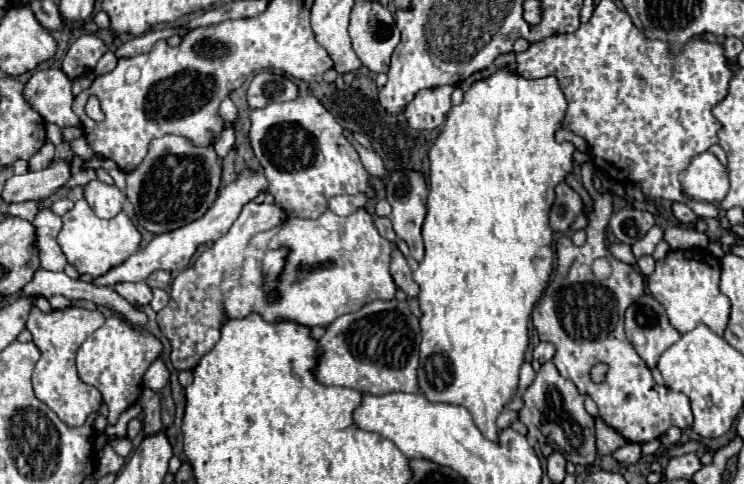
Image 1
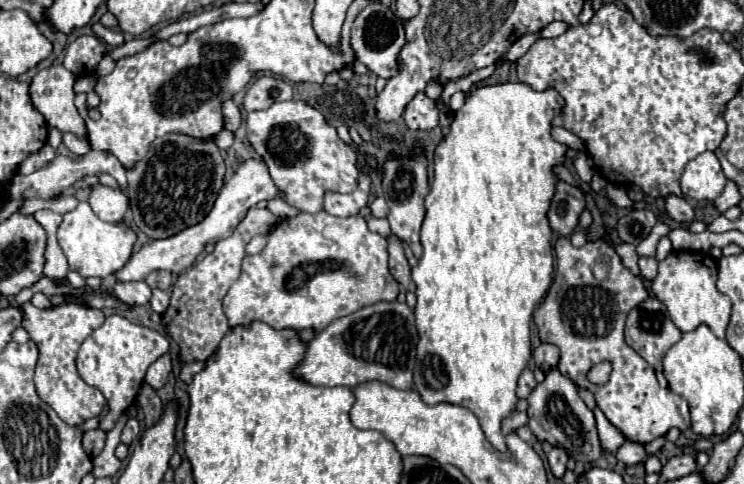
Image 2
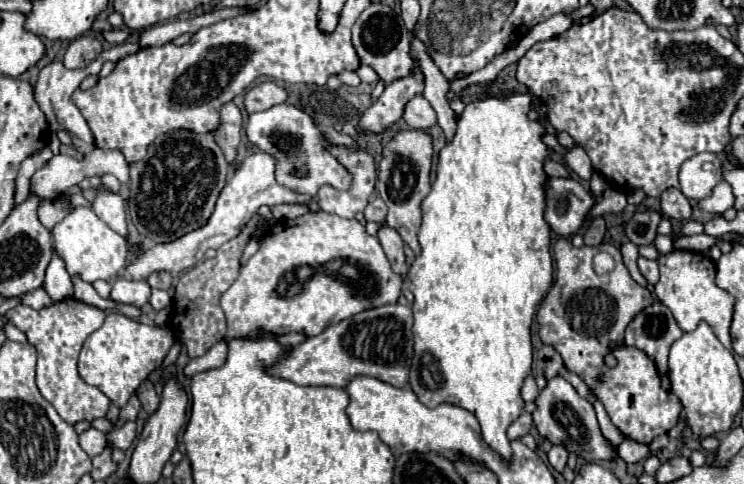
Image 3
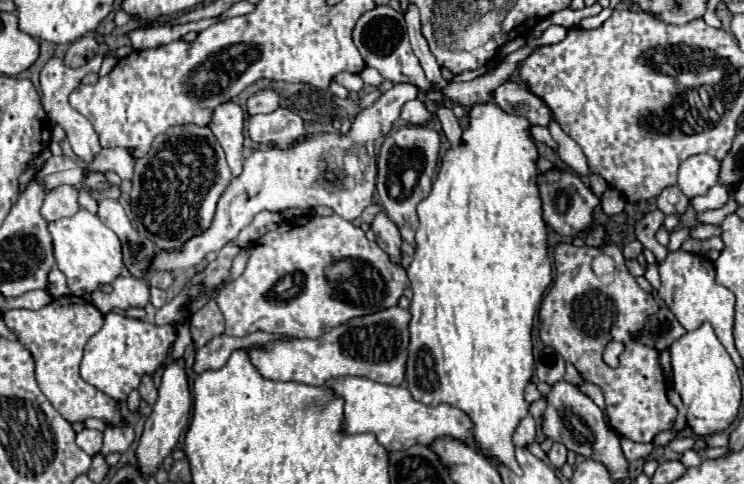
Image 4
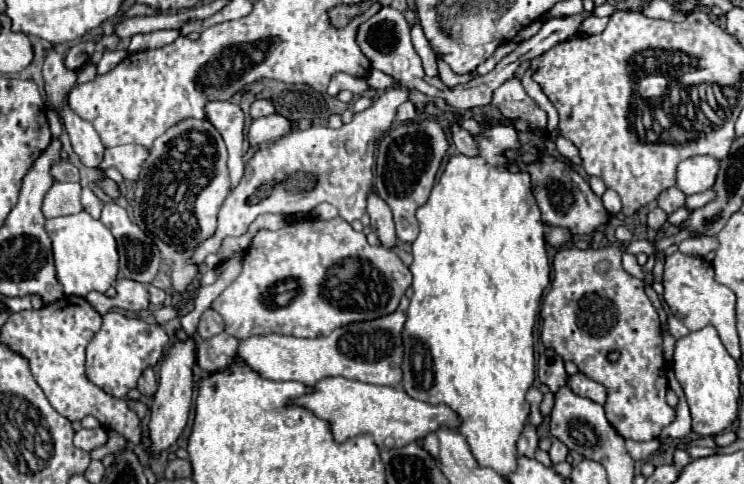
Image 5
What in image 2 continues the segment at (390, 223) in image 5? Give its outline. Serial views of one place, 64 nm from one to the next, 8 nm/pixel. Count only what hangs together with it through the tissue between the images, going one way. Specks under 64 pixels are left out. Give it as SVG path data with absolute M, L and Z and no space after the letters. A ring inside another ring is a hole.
M390 234L386 238L388 242L388 254L390 254L390 272L392 276L400 282L400 286L404 286L408 292L414 292L416 290L416 284L412 282L410 278L410 266L408 266L408 260L404 256L404 248L402 248L402 242L398 236Z

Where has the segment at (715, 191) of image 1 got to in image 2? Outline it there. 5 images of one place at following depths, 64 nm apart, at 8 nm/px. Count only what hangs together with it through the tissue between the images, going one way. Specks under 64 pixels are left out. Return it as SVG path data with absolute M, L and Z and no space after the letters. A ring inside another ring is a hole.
M704 152L690 160L680 176L682 194L692 200L712 202L716 196L720 196L726 182L728 180L724 178L724 172L714 152Z

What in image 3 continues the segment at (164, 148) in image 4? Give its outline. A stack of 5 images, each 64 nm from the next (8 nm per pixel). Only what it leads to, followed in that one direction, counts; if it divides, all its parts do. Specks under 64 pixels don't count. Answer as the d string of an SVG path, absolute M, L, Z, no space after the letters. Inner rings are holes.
M166 132L150 144L144 160L130 166L130 218L138 232L156 244L178 240L208 222L226 176L228 162L210 132Z

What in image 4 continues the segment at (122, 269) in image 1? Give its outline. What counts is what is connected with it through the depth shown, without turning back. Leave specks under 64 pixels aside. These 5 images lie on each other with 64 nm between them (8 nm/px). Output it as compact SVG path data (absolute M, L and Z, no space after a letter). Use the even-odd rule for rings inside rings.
M394 84L390 90L386 90L370 108L366 110L360 110L358 116L354 118L352 126L348 132L342 132L342 134L332 134L332 132L314 132L314 134L308 134L304 140L296 140L296 144L290 144L288 148L280 150L280 148L272 148L272 146L266 146L266 148L260 148L258 152L252 152L246 160L244 160L244 170L238 178L232 180L232 184L226 188L226 192L222 194L220 202L218 202L218 208L216 208L216 216L214 216L214 222L212 226L200 234L200 236L194 236L192 240L186 242L186 246L182 250L172 250L172 252L160 252L154 262L152 262L152 270L188 270L188 268L194 268L198 266L204 256L208 252L218 252L222 246L226 246L228 242L232 242L240 230L244 230L252 218L262 212L262 210L268 210L268 212L282 212L282 210L288 210L288 208L302 208L302 210L312 210L316 206L330 206L338 216L342 216L344 220L354 220L362 214L362 210L366 206L372 204L372 196L374 196L374 178L376 178L376 158L374 158L374 142L388 134L394 120L398 120L400 116L400 108L408 102L408 100L414 100L418 94L418 88L412 86L412 84ZM324 172L332 172L336 176L340 176L342 182L328 182L324 178Z

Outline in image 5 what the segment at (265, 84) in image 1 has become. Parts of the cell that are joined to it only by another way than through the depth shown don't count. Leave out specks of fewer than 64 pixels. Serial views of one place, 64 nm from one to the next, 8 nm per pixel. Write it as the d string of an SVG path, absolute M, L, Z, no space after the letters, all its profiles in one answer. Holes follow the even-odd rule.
M256 100L250 108L250 114L252 118L260 118L260 116L270 116L274 114L274 106L270 100Z

